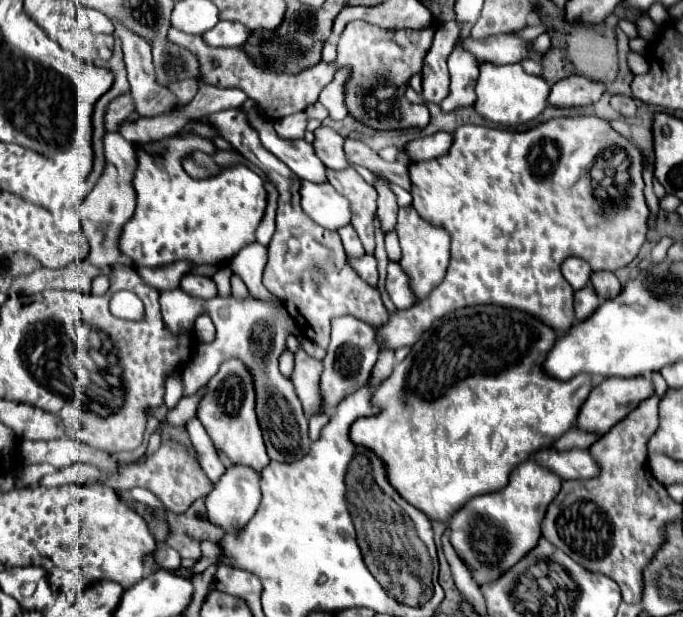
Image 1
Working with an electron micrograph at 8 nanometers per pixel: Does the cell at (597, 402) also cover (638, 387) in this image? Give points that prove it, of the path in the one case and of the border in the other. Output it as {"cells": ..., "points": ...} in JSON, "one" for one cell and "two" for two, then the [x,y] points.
{"cells":"one","points":[[617,393]]}

